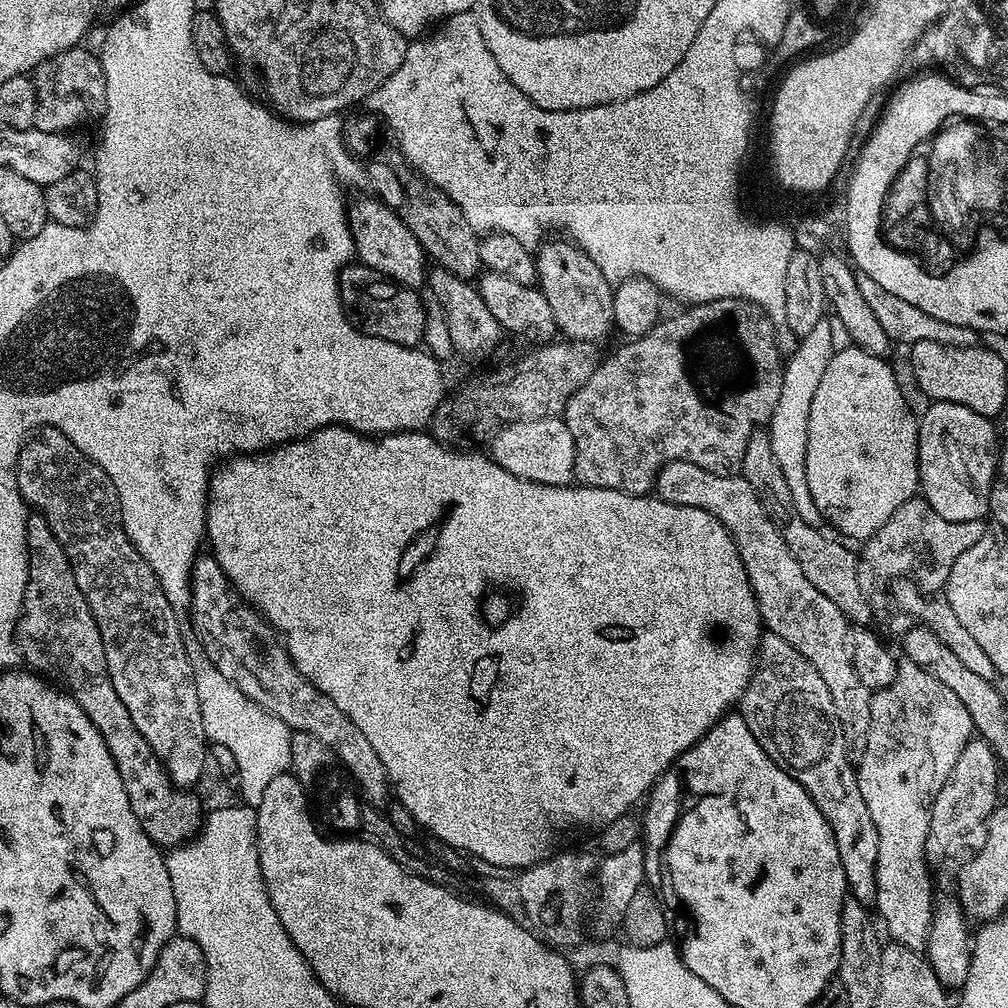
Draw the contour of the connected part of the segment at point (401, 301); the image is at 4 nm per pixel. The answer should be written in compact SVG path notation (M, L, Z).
M349 266L340 274L340 301L348 321L367 336L382 338L398 346L415 348L424 339L424 300L415 288L394 284L375 268Z

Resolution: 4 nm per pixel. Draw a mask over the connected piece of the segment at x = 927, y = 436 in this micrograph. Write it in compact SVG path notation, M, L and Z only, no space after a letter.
M933 401L928 413L917 423L920 474L995 474L990 471L990 453L996 450L994 424L991 417L982 416L960 403Z

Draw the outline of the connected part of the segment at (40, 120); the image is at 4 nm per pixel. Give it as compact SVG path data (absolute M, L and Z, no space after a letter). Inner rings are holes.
M77 46L70 50L62 50L57 56L44 60L30 76L36 91L36 105L34 106L33 128L43 132L67 133L68 128L75 126L79 120L88 120L91 116L99 117L106 106L106 74L100 65L99 55L95 51L87 52L84 46Z

